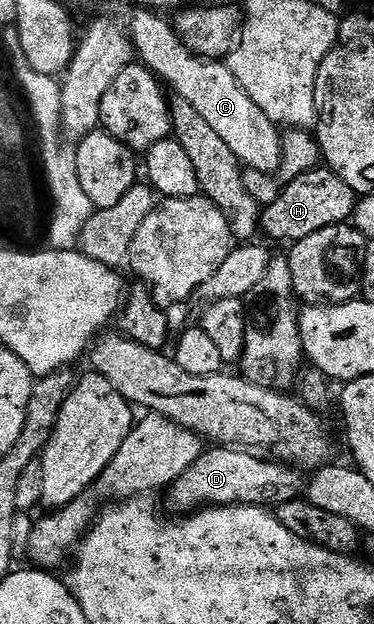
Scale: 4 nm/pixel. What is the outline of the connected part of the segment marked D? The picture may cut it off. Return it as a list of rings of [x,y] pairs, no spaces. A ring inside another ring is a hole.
[[[211,445],[203,449],[200,460],[196,460],[196,464],[192,464],[180,480],[168,487],[164,497],[178,516],[189,516],[211,506],[276,508],[280,504],[288,504],[288,500],[303,497],[304,478],[301,476],[295,467],[277,460],[267,460],[245,448]]]

